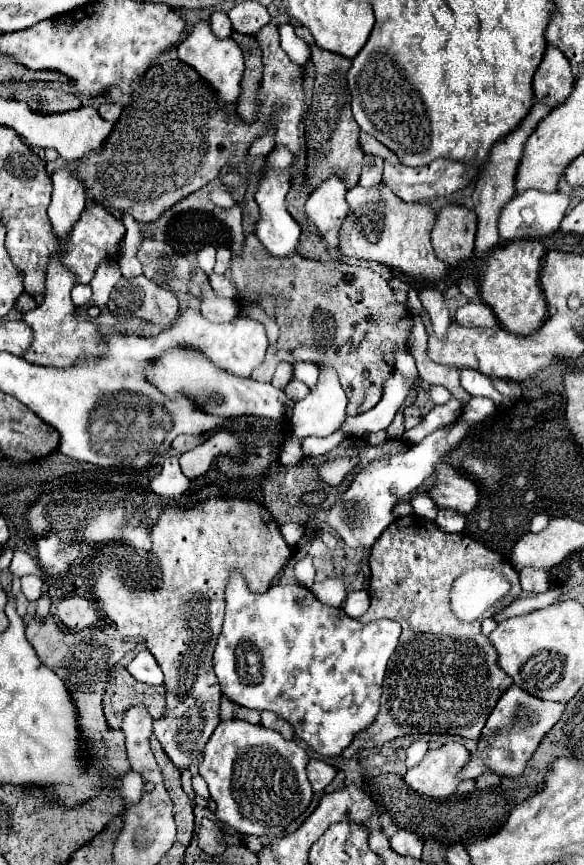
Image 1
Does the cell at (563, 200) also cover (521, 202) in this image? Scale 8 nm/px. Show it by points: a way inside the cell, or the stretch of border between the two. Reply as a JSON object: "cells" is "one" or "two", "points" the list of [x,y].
{"cells":"one","points":[[529,200]]}

